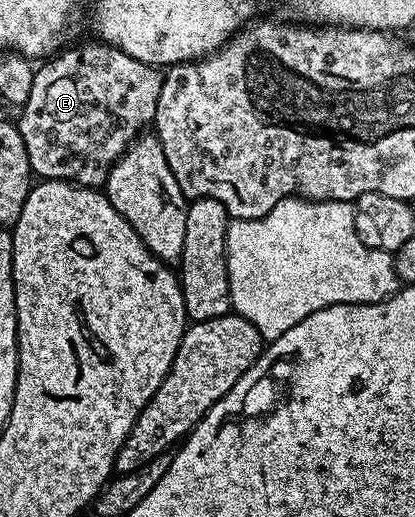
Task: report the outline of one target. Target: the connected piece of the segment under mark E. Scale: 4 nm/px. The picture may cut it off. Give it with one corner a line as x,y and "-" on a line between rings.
103,41
95,42
88,43
85,47
76,47
73,51
68,51
69,49
61,50
55,58
45,62
43,64
45,67
36,71
34,85
30,85
30,97
22,105
21,111
24,112
21,113
20,119
18,118
18,126
22,133
22,141
26,145
26,151
30,157
33,176
39,177
41,180
60,179
64,183
74,183
77,187
103,188
108,182
108,175
112,172
112,166
128,153
128,148
141,135
145,134
153,126
156,110
158,109
158,99
164,85
164,75
157,68
151,67
149,63
138,61
116,47
110,47

